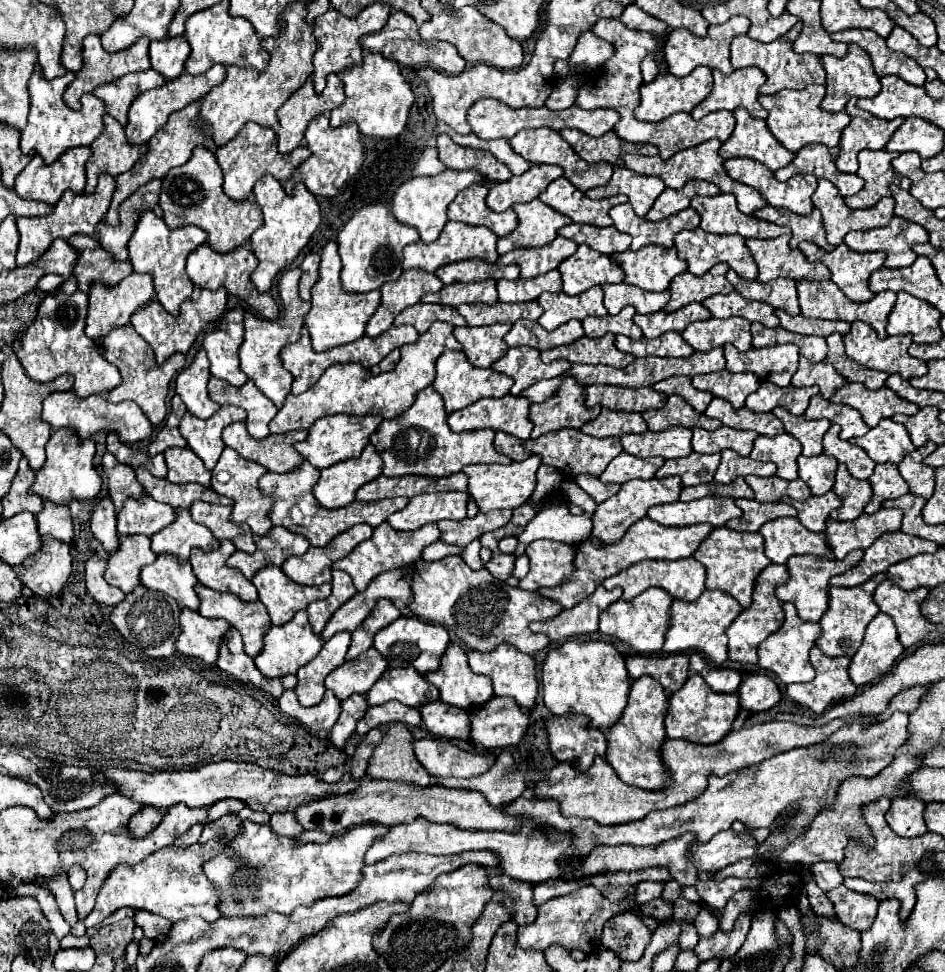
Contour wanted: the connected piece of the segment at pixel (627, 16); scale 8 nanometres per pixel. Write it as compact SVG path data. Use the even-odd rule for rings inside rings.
M628 5L620 17L624 21L626 27L630 29L640 29L640 31L652 31L656 35L664 35L668 31L668 27L660 21L660 19L654 19L652 15L644 13L638 5Z

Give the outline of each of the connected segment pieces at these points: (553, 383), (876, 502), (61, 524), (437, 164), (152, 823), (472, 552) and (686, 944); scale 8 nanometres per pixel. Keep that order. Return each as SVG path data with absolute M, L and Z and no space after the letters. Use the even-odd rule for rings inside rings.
M560 377L558 379L548 379L548 381L538 381L536 385L524 389L524 397L528 397L532 403L538 403L538 401L544 401L546 397L550 397L552 393L556 393L560 385Z
M892 463L876 465L872 479L868 479L872 489L874 489L874 475L876 475L876 493L872 495L864 513L876 513L882 507L882 501L898 499L908 493L908 483L900 477L900 471L896 465L892 465Z
M44 503L44 507L46 509L36 517L40 537L52 537L62 543L72 543L74 529L70 519L70 509L52 503Z
M428 147L422 157L418 159L416 167L414 167L414 175L438 175L442 173L446 167L442 165L442 161L438 159L438 149L436 147Z
M148 805L148 807L142 807L138 813L132 815L130 829L136 837L142 837L144 833L150 833L160 821L162 821L162 811Z
M474 539L470 545L464 547L464 551L460 553L460 557L464 559L464 563L470 569L482 569L482 561L480 561L480 539Z
M684 925L682 927L684 931L682 931L682 939L680 939L680 947L682 949L694 949L696 947L696 943L698 943L698 933L696 933L696 929L694 929L694 925Z

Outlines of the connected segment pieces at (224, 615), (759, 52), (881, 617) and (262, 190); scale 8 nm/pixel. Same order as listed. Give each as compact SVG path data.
M198 583L200 609L198 613L208 619L226 619L234 629L240 631L244 641L244 651L256 657L264 647L264 635L272 627L268 611L260 601L246 603L232 593L220 593Z
M796 23L782 39L772 41L772 43L760 43L760 41L750 39L748 35L740 35L740 37L732 39L732 47L730 47L732 67L744 69L744 67L756 65L758 69L762 69L768 77L768 81L760 87L762 95L772 95L782 89L802 89L802 85L810 85L810 83L826 85L826 71L822 67L820 57L818 55L800 55L794 51L792 45L798 37L798 31L800 31L800 23Z
M878 613L866 627L864 641L850 663L850 679L856 687L872 683L888 675L902 655L894 621L886 613Z
M274 177L260 179L254 185L254 197L256 197L256 203L262 209L264 225L258 231L254 231L252 237L250 237L250 247L256 255L256 259L260 261L250 279L260 293L268 293L270 287L272 287L274 277L282 269L292 265L292 261L298 257L298 253L310 241L312 233L320 225L320 211L318 211L316 197L302 183L298 183L294 187L294 195L286 195L282 185Z

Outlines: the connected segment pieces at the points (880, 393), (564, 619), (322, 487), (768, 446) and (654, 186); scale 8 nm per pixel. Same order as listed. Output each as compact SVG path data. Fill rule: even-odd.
M846 383L842 389L838 389L836 395L830 399L832 403L844 403L854 409L858 409L866 421L866 425L876 427L880 419L892 417L896 413L904 415L916 415L918 407L914 403L908 403L906 399L900 399L892 389L882 387L878 391L870 391L862 383Z
M600 585L588 599L584 599L576 607L562 611L552 619L530 623L530 631L548 635L552 643L564 643L572 637L594 633L598 629L598 615L620 597L622 597L622 589L608 591Z
M368 445L358 459L348 459L320 471L320 479L314 485L314 497L322 507L340 509L354 501L360 485L376 479L382 473L382 459L374 445Z
M788 433L776 435L776 437L766 437L758 435L752 447L750 457L756 461L774 461L778 465L778 477L782 479L796 479L798 477L798 465L796 457L800 455L800 443Z
M616 165L612 179L606 185L586 191L586 195L590 199L604 199L604 197L624 193L624 195L628 195L630 205L634 207L634 213L638 217L644 217L664 189L666 189L666 185L660 177L636 175L634 171Z

